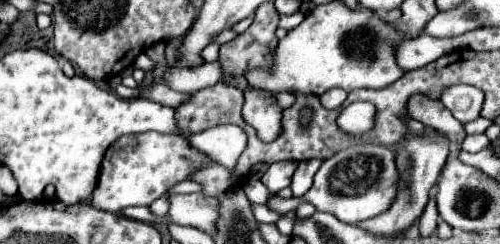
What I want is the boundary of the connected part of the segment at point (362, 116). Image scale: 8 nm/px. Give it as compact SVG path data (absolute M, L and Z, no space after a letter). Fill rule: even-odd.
M363 101L351 103L341 111L339 127L351 135L359 135L371 129L373 117L375 117L375 107L371 103L363 103Z

